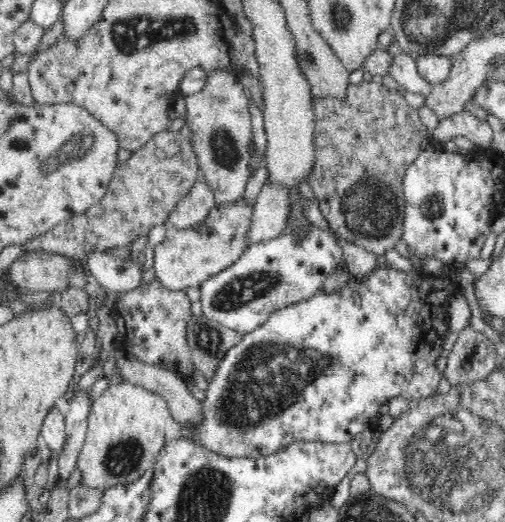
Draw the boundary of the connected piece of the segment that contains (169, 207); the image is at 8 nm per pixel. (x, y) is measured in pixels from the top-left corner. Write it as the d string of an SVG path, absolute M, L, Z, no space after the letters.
M175 127L156 133L146 144L143 144L137 151L133 151L130 158L117 165L111 184L102 200L80 215L76 215L67 224L58 223L48 232L33 237L23 246L22 252L45 251L62 257L74 258L84 263L90 252L106 253L117 246L128 247L140 236L147 235L153 226L168 225L169 215L178 201L188 194L192 185L199 179L199 162L192 148L190 141L182 137Z

